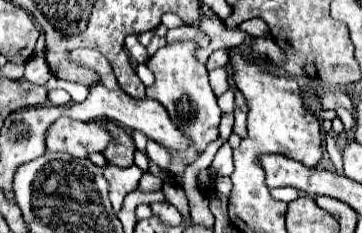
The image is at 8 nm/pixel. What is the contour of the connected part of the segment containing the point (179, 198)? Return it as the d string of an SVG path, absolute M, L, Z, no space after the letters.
M164 182L162 192L164 192L166 200L180 210L180 214L188 214L188 200L186 200L186 194L180 186L176 186L174 182Z

